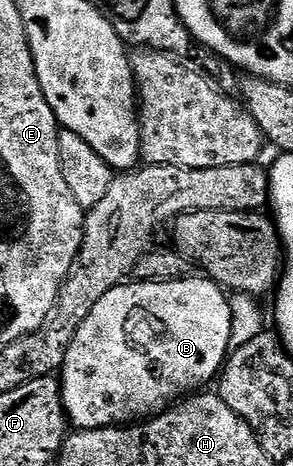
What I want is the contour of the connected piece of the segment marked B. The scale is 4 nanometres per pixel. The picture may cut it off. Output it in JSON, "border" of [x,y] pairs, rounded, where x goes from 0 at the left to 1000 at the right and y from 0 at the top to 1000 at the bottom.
{"border":[[[631,594],[567,603],[563,607],[498,607],[488,603],[427,603],[410,614],[375,620],[334,655],[280,689],[239,749],[225,758],[225,775],[212,790],[212,837],[218,841],[218,884],[232,888],[232,906],[249,918],[304,925],[307,921],[348,921],[352,916],[433,916],[481,903],[502,903],[573,880],[577,871],[604,861],[679,841],[710,820],[734,815],[754,803],[792,745],[792,652],[785,633],[747,607],[706,594],[655,599]]]}

